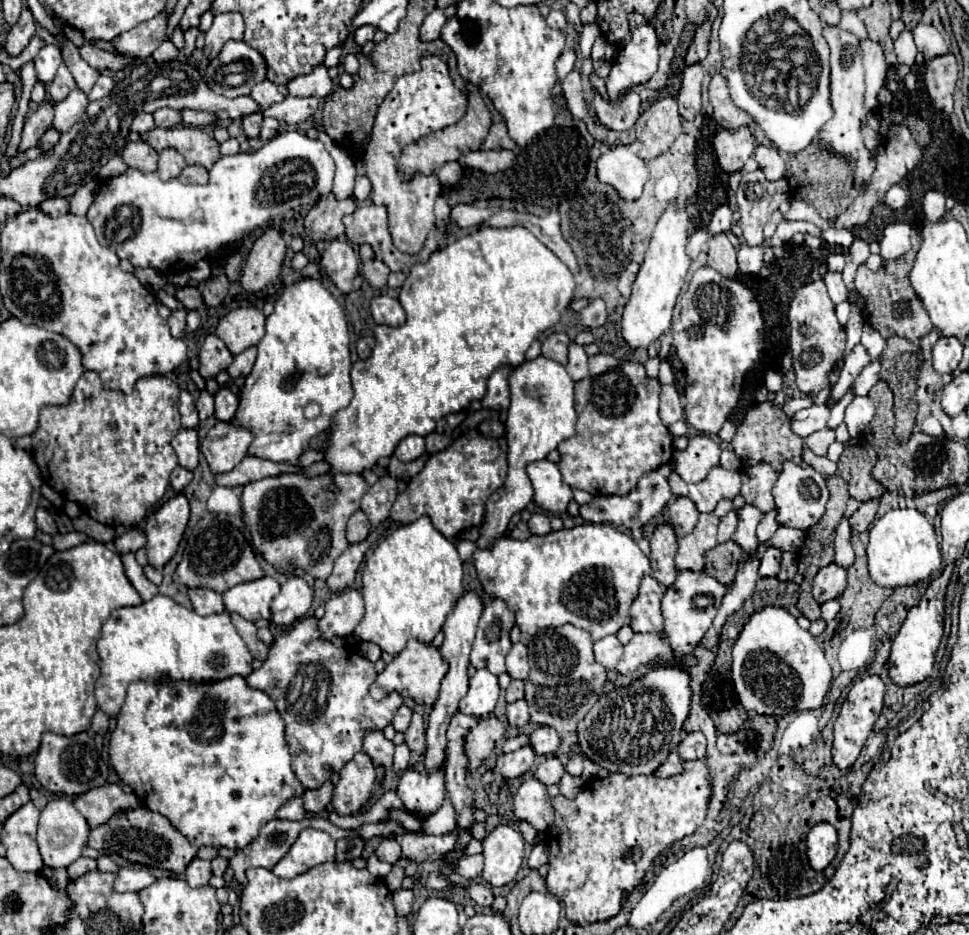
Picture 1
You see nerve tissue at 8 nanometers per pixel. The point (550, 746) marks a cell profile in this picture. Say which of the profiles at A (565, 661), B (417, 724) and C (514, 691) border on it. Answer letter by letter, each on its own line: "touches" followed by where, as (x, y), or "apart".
A: touches (554, 729)
B: apart
C: apart

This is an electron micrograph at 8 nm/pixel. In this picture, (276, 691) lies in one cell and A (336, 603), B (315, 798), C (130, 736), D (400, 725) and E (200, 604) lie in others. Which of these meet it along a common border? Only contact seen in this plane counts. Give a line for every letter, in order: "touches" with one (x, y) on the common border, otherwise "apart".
A: touches (320, 631)
B: touches (320, 786)
C: touches (285, 729)
D: touches (395, 713)
E: apart

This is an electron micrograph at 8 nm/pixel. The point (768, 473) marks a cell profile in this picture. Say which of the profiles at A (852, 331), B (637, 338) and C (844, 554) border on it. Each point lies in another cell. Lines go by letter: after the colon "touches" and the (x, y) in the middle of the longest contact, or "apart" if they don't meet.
A: apart
B: apart
C: apart

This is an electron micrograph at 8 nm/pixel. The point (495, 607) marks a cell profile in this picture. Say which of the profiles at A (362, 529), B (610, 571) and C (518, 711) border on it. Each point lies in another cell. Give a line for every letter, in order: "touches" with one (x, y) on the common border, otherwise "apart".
A: apart
B: touches (507, 604)
C: apart

